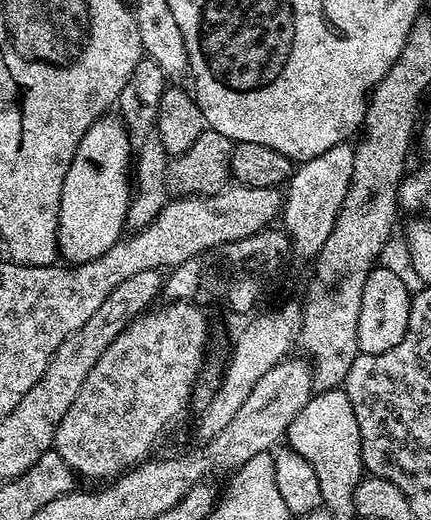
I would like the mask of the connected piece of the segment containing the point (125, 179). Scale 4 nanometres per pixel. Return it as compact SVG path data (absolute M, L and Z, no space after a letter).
M108 113L93 125L89 125L85 137L81 137L81 145L77 145L77 153L69 165L69 173L65 173L65 185L61 185L61 209L59 210L59 253L68 264L78 265L93 261L97 257L101 257L109 249L113 249L113 245L118 239L124 238L125 228L127 227L127 210L131 204L131 196L133 194L133 143L131 147L130 138L132 139L132 136L129 134L127 125L122 118L118 114Z

